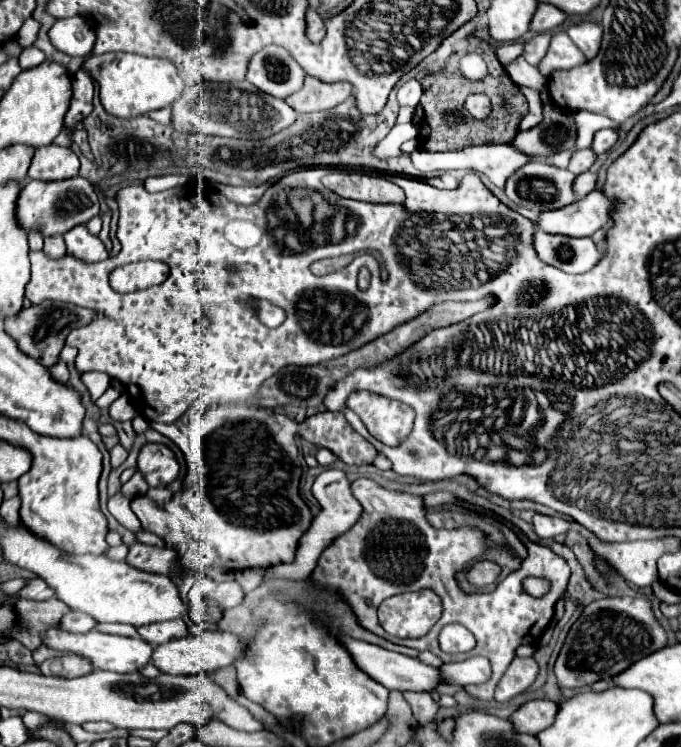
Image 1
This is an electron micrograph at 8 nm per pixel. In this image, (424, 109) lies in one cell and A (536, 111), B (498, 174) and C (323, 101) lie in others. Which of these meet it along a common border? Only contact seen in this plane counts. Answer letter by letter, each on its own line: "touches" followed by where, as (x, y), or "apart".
A: touches (527, 106)
B: touches (480, 144)
C: apart

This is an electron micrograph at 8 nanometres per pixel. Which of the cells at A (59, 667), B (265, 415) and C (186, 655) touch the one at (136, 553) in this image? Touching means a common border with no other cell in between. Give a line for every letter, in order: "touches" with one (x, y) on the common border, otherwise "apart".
A: apart
B: touches (175, 556)
C: apart

